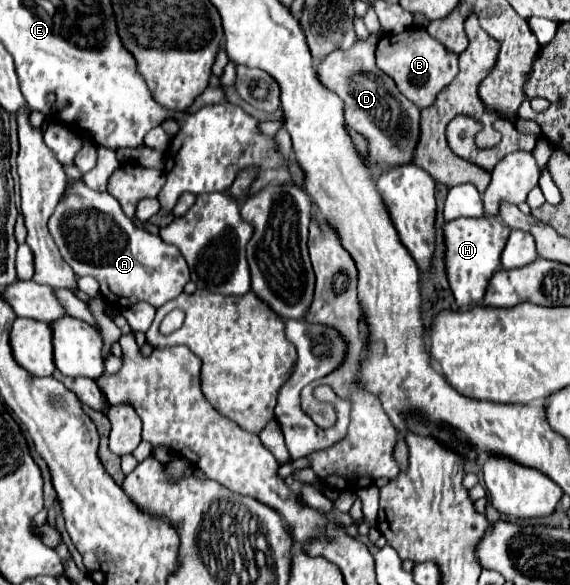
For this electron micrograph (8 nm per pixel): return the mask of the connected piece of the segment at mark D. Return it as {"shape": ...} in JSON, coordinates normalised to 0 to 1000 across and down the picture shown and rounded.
{"shape":[[[649,60],[642,74],[625,70],[614,87],[586,87],[575,94],[575,101],[565,108],[565,142],[604,169],[607,210],[618,224],[632,227],[646,241],[649,279],[667,285],[667,292],[684,292],[691,285],[723,279],[737,234],[737,186],[698,156],[695,142],[674,128],[674,121],[660,115],[660,74],[663,67]]]}

